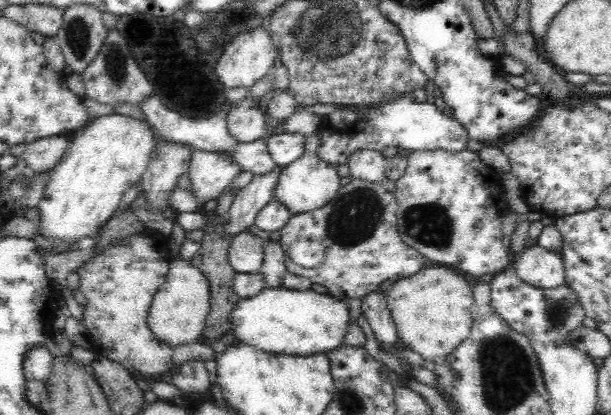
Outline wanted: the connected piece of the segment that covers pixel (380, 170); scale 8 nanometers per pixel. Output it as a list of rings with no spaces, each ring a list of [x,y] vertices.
[[[368,149],[352,152],[346,163],[355,179],[378,183],[385,178],[386,160],[380,151]]]

